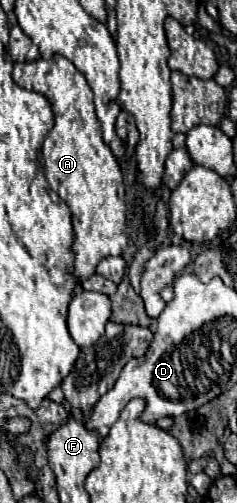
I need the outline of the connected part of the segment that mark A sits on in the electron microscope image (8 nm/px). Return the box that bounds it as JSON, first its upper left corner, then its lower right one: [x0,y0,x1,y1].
[17,56,127,288]

